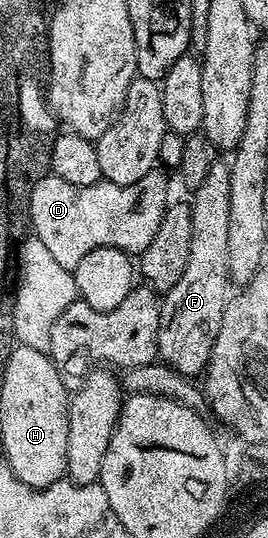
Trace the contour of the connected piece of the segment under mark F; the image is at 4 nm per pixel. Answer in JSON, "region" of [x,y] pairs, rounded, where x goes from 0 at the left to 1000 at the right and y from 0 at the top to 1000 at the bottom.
{"region":[[[810,297],[750,335],[713,370],[713,457],[698,494],[638,539],[601,558],[601,589],[586,615],[590,664],[675,699],[746,701],[780,677],[780,660],[840,571],[862,556],[854,489],[847,487],[847,405],[854,403],[854,305]]]}

